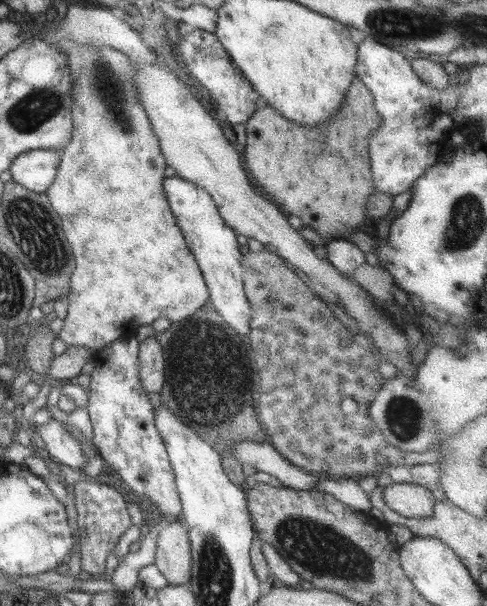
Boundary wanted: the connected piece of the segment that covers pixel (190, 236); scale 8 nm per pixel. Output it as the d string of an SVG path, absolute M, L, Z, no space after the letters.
M176 177L163 179L163 191L169 210L176 220L176 226L179 228L184 238L185 244L195 262L201 271L205 286L207 287L209 299L208 304L219 312L219 316L241 336L251 334L249 328L249 315L252 309L249 308L249 302L246 300L243 288L242 264L243 255L239 253L236 233L220 218L217 207L209 194L203 188L197 187Z

